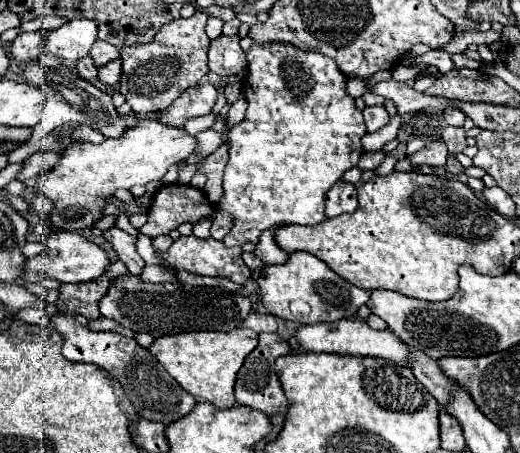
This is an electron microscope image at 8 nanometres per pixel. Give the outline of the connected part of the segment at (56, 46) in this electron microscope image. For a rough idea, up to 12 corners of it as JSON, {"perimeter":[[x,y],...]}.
{"perimeter":[[69,20],[45,32],[45,48],[71,62],[85,58],[97,24]]}

